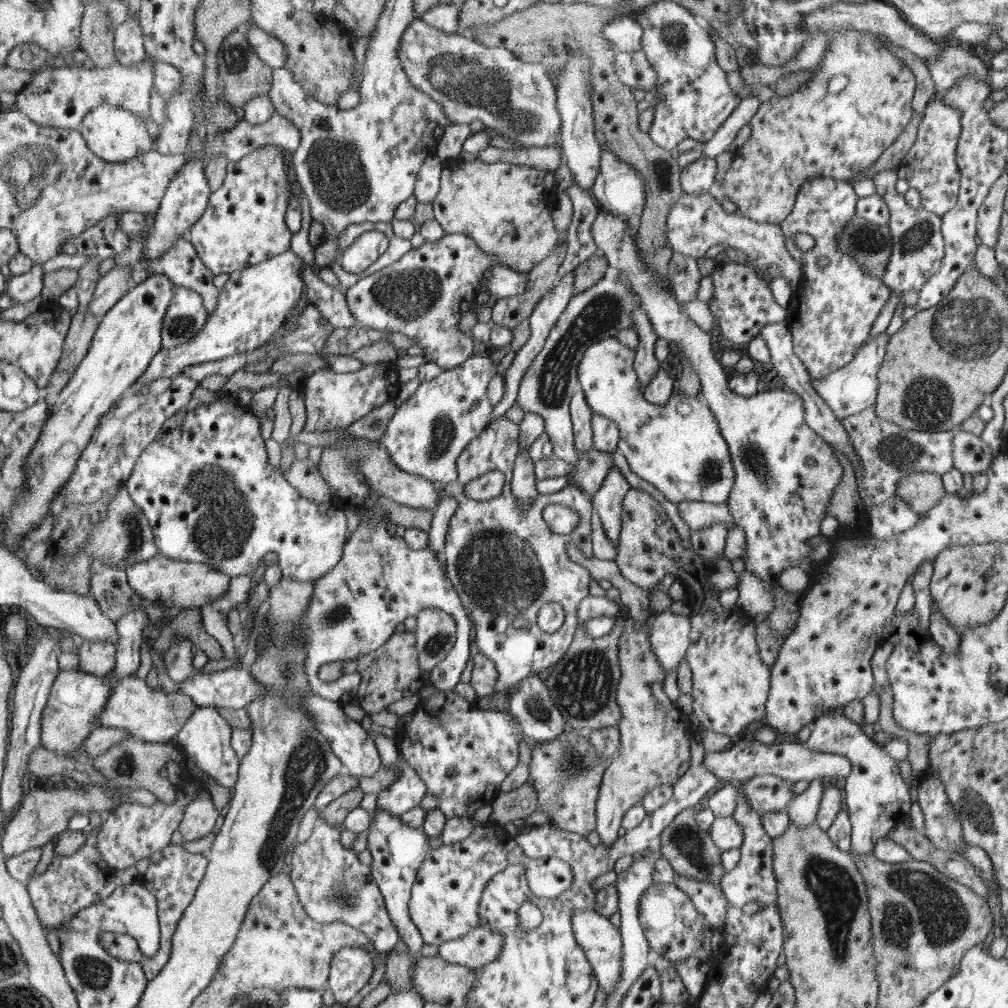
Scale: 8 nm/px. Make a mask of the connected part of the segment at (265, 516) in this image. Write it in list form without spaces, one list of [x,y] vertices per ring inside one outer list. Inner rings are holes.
[[[236,394],[227,395],[227,398],[221,398],[221,400],[216,400],[211,404],[198,406],[198,408],[188,411],[181,426],[176,427],[170,433],[164,434],[160,440],[152,442],[140,455],[136,468],[130,473],[124,484],[133,504],[138,508],[142,508],[144,516],[148,519],[158,552],[161,555],[171,559],[180,559],[181,561],[207,564],[214,570],[234,578],[234,576],[238,577],[242,574],[254,572],[258,568],[258,562],[263,560],[264,554],[276,552],[278,556],[277,562],[285,579],[292,579],[298,582],[306,582],[306,580],[316,581],[330,572],[332,568],[335,568],[342,557],[343,546],[347,542],[346,532],[348,532],[344,510],[335,499],[316,504],[303,498],[291,486],[283,473],[269,462],[267,440],[264,440],[261,432],[260,414],[253,414],[249,408],[239,405],[236,400]]]

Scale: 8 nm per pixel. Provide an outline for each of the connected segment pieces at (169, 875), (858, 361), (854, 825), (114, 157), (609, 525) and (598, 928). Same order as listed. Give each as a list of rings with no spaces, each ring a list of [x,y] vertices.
[[[171,844],[166,846],[159,853],[152,854],[150,857],[150,866],[144,875],[139,876],[135,881],[138,885],[148,888],[151,894],[158,900],[159,926],[162,929],[162,940],[158,952],[154,956],[147,957],[143,954],[133,954],[133,960],[140,963],[148,980],[154,979],[162,970],[164,970],[167,961],[171,958],[171,944],[174,940],[176,927],[183,917],[187,907],[195,899],[195,889],[206,877],[206,871],[210,862],[204,854],[190,854],[186,852],[181,845]]]
[[[886,330],[878,334],[876,338],[868,340],[864,346],[855,354],[855,358],[839,370],[834,370],[831,374],[811,380],[812,389],[822,398],[822,401],[832,409],[834,415],[842,420],[846,416],[853,416],[862,410],[875,405],[877,391],[879,388],[879,379],[877,373],[883,364],[883,359],[890,336]]]
[[[842,709],[822,712],[812,722],[811,735],[805,742],[809,749],[823,753],[838,754],[852,762],[852,771],[842,781],[846,794],[851,822],[851,848],[854,857],[873,854],[875,845],[886,837],[888,831],[905,820],[909,820],[913,806],[910,787],[904,782],[898,769],[898,762],[890,757],[883,747],[870,739],[861,726],[849,720]]]
[[[100,104],[100,106],[92,108],[82,118],[79,130],[86,140],[87,146],[106,163],[132,161],[135,157],[150,153],[155,147],[146,123],[130,110],[124,110],[124,108],[114,106],[114,104]]]
[[[618,466],[608,472],[603,484],[601,490],[592,497],[595,503],[593,510],[599,514],[606,536],[612,538],[614,546],[617,547],[622,530],[622,501],[631,486]]]
[[[575,910],[575,914],[571,914],[571,922],[575,928],[576,942],[583,948],[584,954],[587,954],[588,962],[595,970],[600,987],[606,994],[612,995],[615,985],[619,982],[624,958],[622,932],[612,925],[608,917],[593,910]]]

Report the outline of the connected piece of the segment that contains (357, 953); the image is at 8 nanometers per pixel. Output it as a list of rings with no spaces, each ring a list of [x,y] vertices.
[[[352,946],[340,950],[331,963],[331,973],[326,988],[332,990],[334,998],[347,1003],[366,986],[372,976],[372,954]]]

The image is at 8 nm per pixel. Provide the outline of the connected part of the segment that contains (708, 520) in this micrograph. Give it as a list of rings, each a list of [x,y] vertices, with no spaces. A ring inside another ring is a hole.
[[[682,502],[679,504],[680,516],[691,528],[692,532],[697,532],[701,528],[714,523],[726,523],[728,530],[736,526],[734,516],[724,503],[708,502]]]

